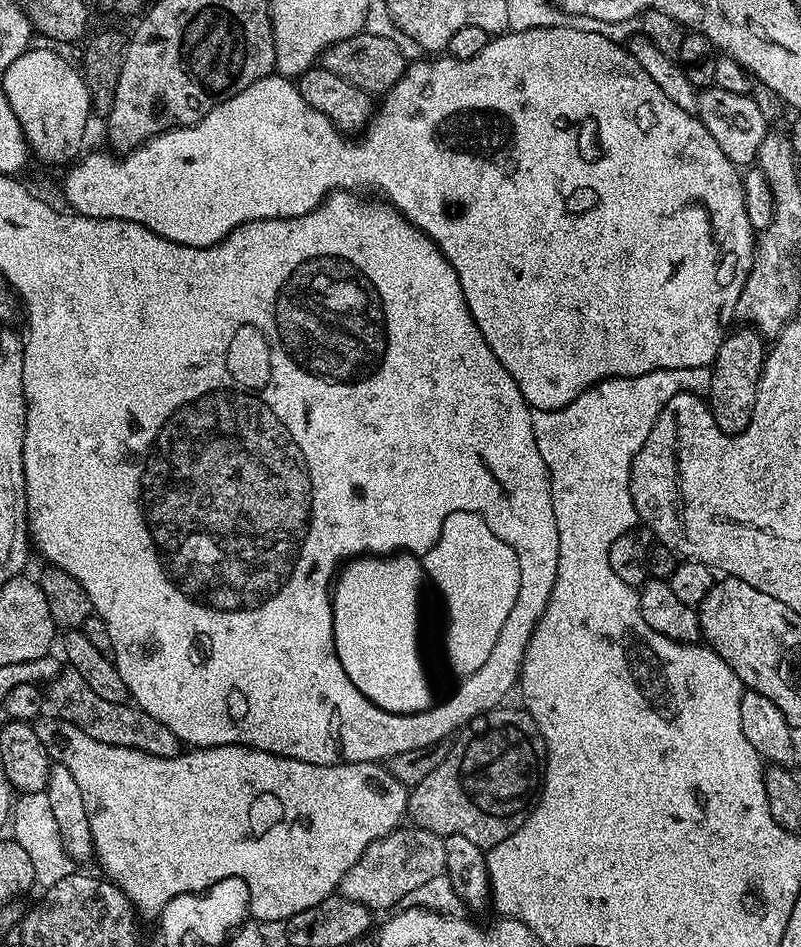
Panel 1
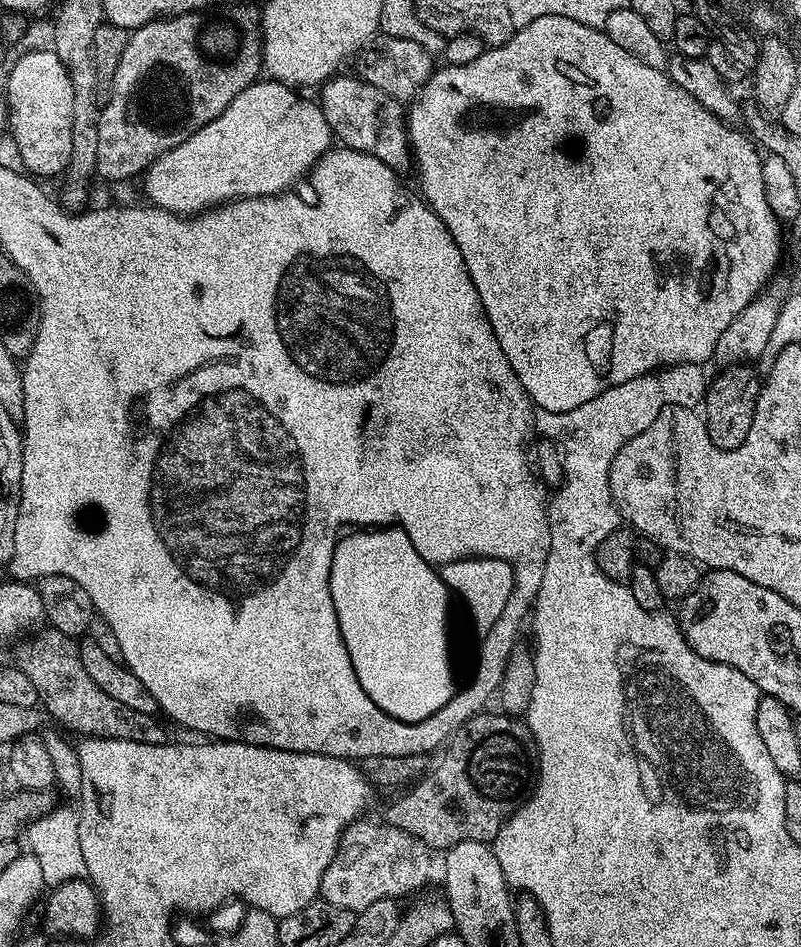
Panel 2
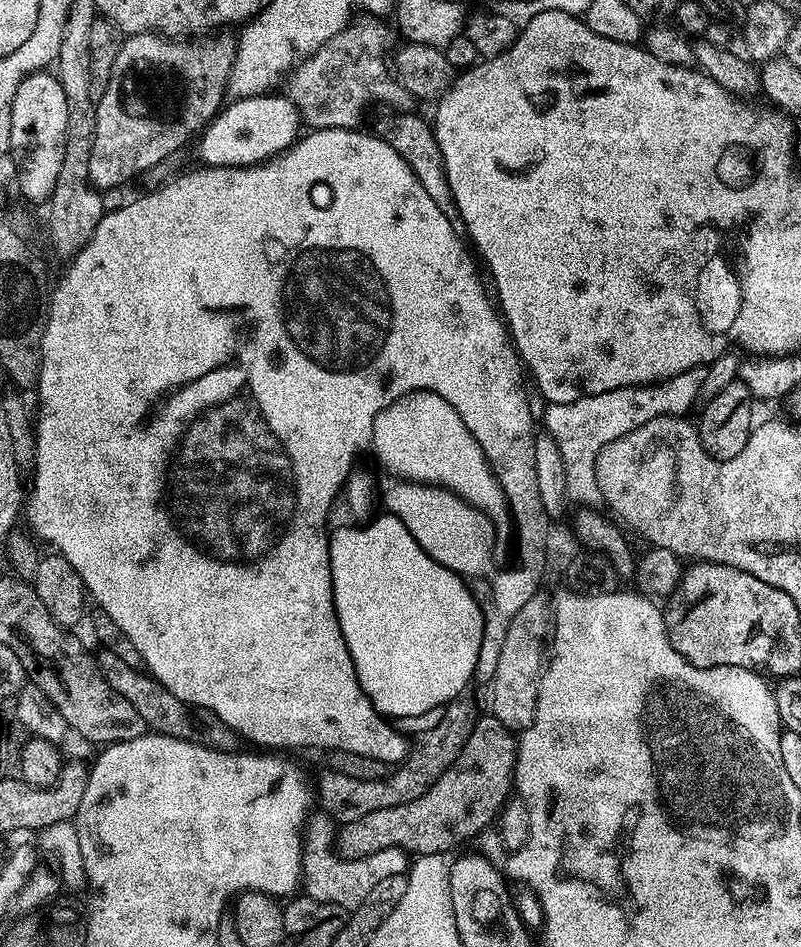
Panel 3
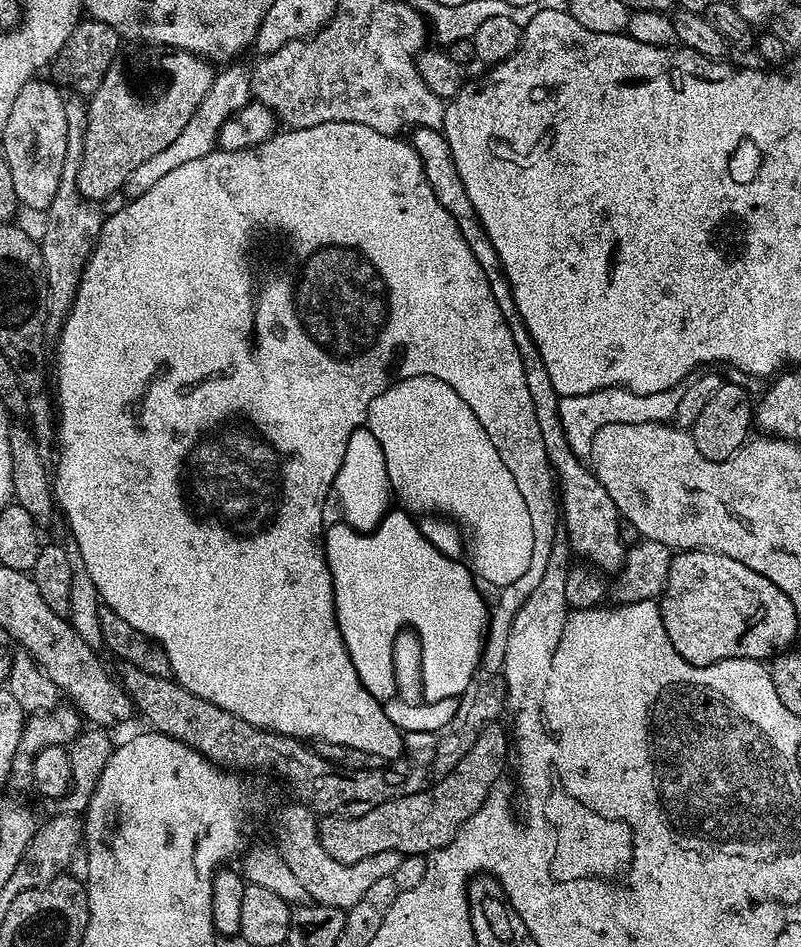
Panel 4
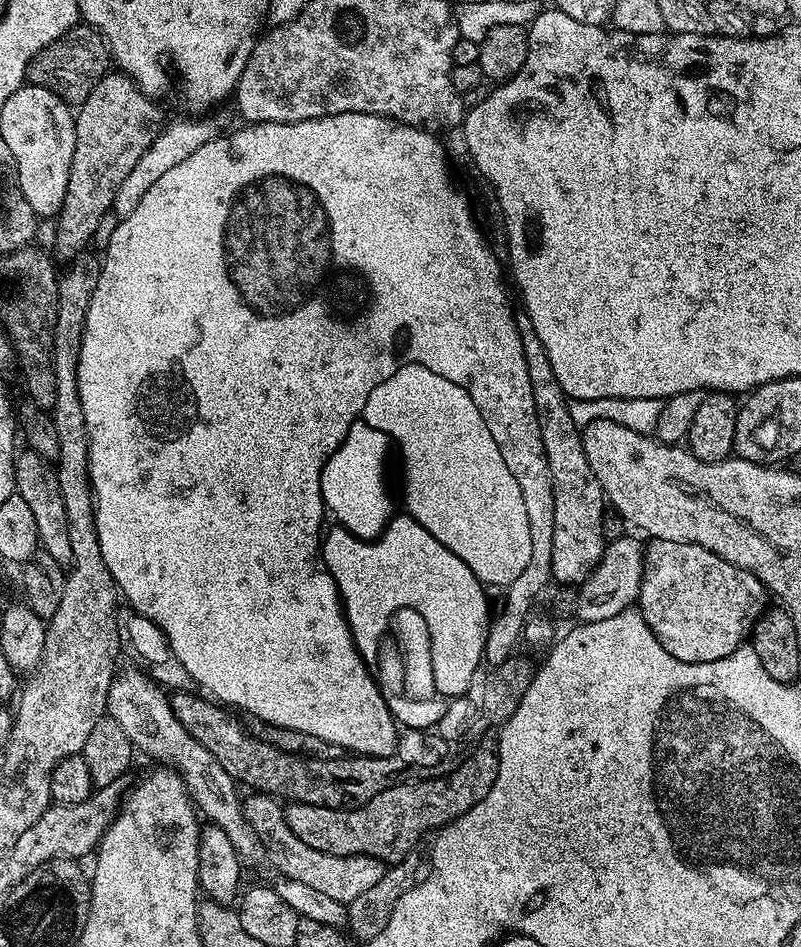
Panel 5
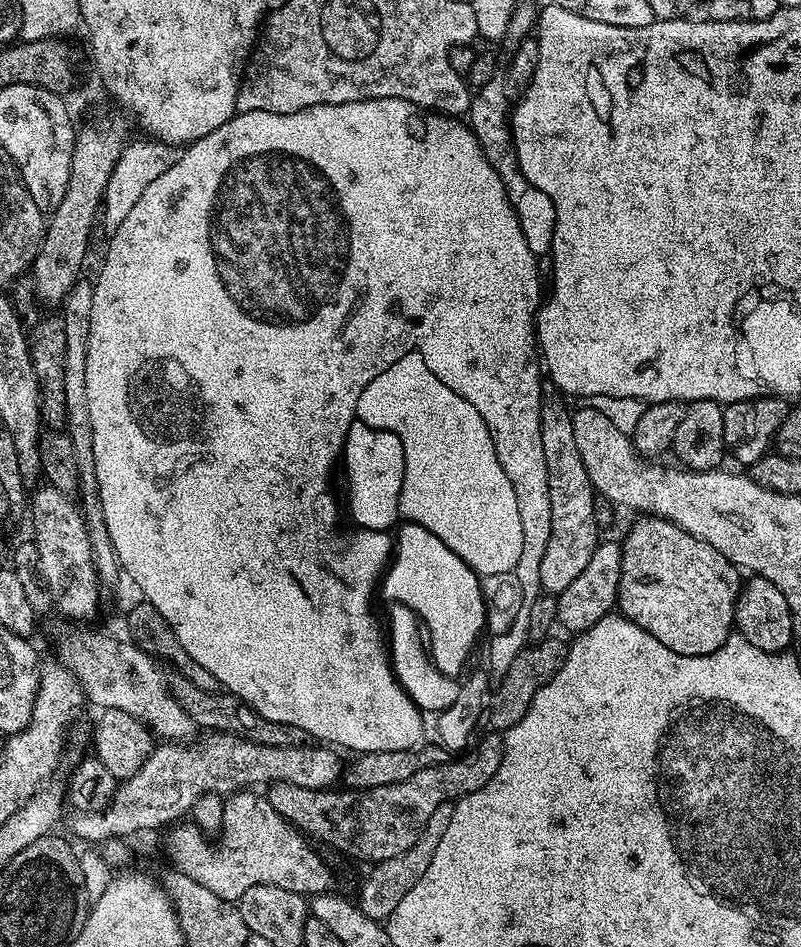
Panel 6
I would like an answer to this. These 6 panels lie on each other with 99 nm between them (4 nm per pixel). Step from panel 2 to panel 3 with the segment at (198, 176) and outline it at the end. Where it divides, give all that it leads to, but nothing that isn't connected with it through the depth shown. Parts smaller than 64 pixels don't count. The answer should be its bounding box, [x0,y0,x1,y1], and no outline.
[198,95,302,169]

